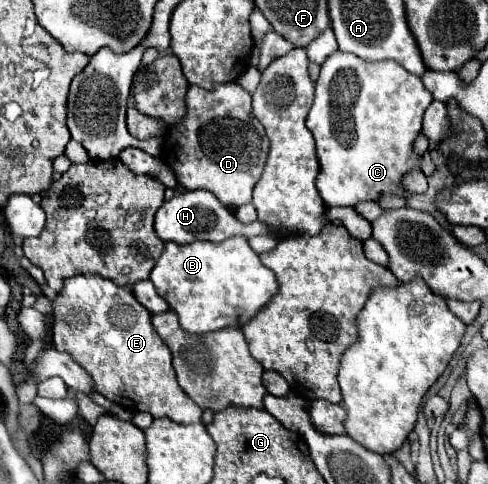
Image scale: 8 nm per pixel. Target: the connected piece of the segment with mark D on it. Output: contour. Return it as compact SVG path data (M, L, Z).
M222 83L214 89L216 91L206 91L194 85L188 89L188 113L168 131L160 159L174 169L176 179L184 189L208 189L220 203L234 209L252 201L252 189L266 165L270 141L252 113L248 91L238 83Z

